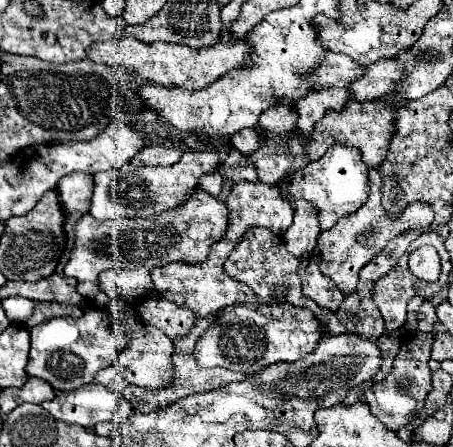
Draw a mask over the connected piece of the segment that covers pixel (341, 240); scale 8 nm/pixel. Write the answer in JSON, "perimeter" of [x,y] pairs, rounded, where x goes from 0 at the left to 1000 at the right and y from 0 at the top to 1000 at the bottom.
{"perimeter":[[[832,378],[815,383],[815,445],[806,459],[792,463],[779,481],[748,490],[735,512],[713,517],[700,535],[691,579],[700,584],[709,611],[731,620],[740,638],[753,647],[753,655],[770,660],[788,642],[788,615],[801,593],[810,593],[828,570],[845,562],[845,553],[885,517],[912,512],[912,508],[947,508],[956,499],[956,468],[943,454],[912,454],[903,459],[876,490],[859,490],[850,481],[850,468],[841,463],[841,391]]]}

